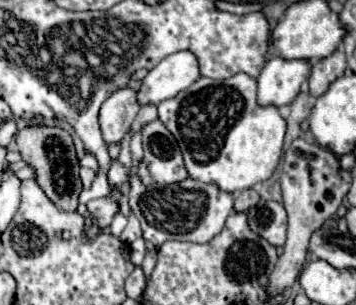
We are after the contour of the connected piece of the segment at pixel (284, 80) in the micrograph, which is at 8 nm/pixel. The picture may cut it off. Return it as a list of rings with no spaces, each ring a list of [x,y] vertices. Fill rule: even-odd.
[[[273,56],[271,60],[267,60],[257,78],[259,104],[283,106],[293,102],[309,74],[311,74],[309,60],[285,60],[281,56]]]

